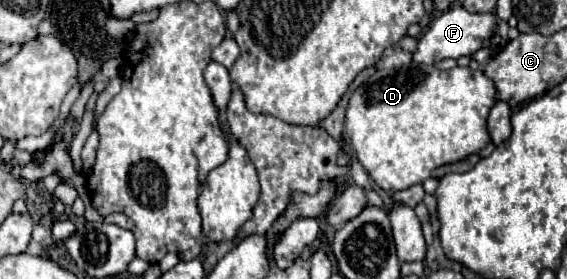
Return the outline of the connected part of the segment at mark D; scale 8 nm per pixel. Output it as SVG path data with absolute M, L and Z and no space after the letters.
M411 66L407 70L377 70L365 84L361 84L357 90L353 90L353 94L349 98L349 106L347 106L347 116L345 116L345 134L349 136L349 142L355 150L357 160L363 164L363 168L367 170L367 174L379 188L405 190L409 186L425 182L435 168L439 168L443 164L459 162L459 160L467 158L469 154L477 154L491 140L487 134L487 114L493 104L495 104L495 86L481 70L471 70L471 68L461 68L461 66L455 66L453 70L449 70L449 74L437 70L435 66Z

